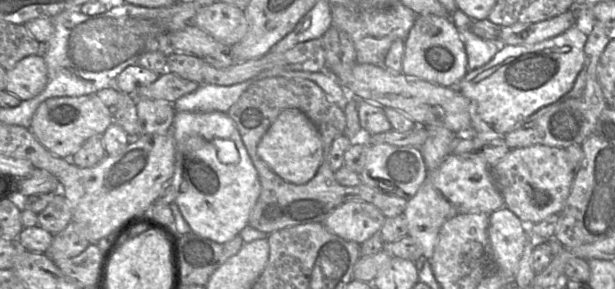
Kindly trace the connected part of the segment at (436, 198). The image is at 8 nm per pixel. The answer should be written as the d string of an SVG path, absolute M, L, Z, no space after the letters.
M450 154L442 164L427 174L421 187L407 202L404 215L408 224L408 235L421 246L423 256L433 256L436 240L442 225L460 213L484 212L490 214L505 206L490 172L490 165L480 158L464 158Z

